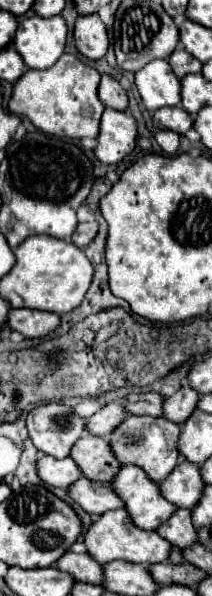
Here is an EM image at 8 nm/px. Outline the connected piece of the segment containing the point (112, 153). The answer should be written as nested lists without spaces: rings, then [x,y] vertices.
[[[106,108],[100,122],[96,158],[104,164],[116,164],[136,148],[138,126],[132,114]]]

